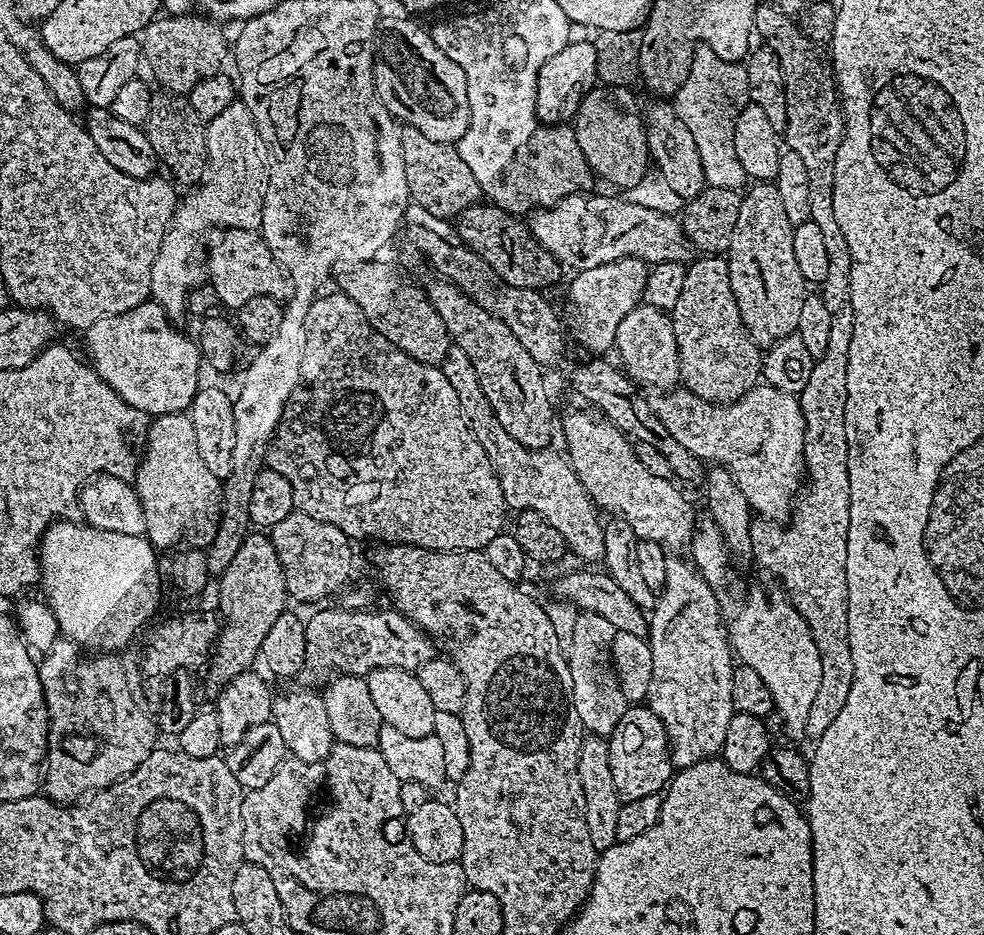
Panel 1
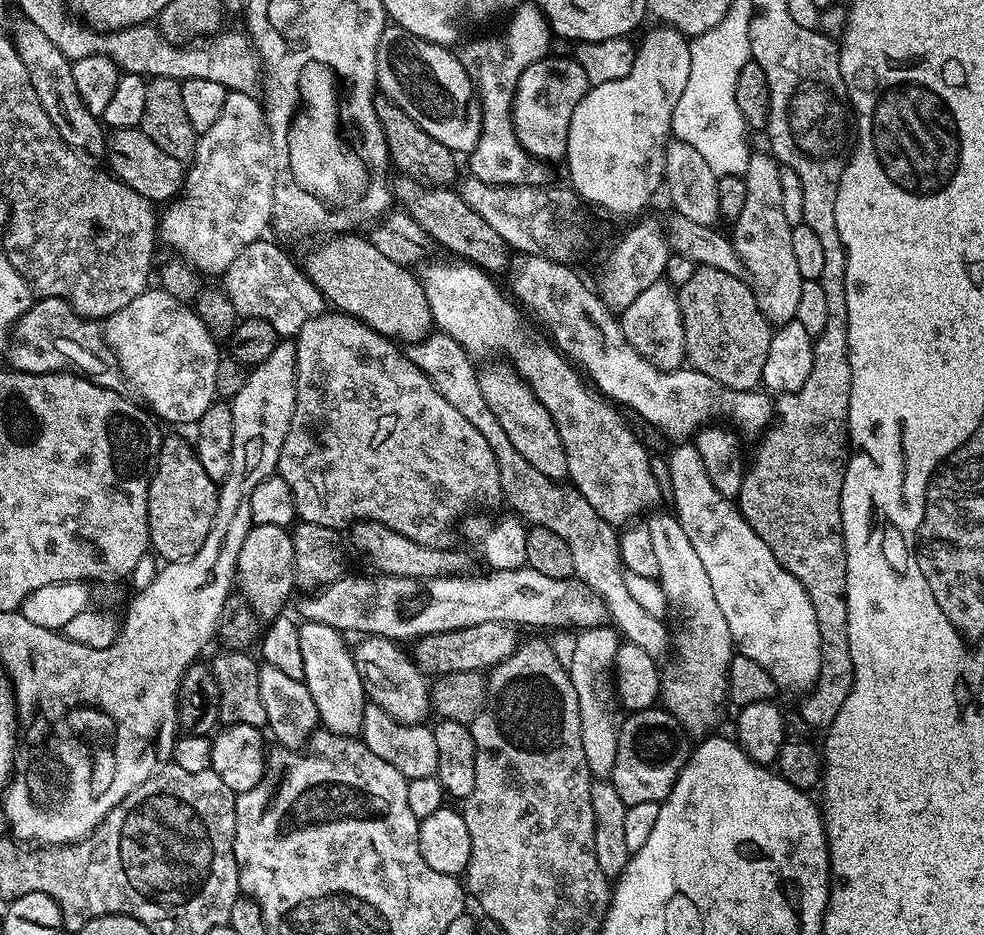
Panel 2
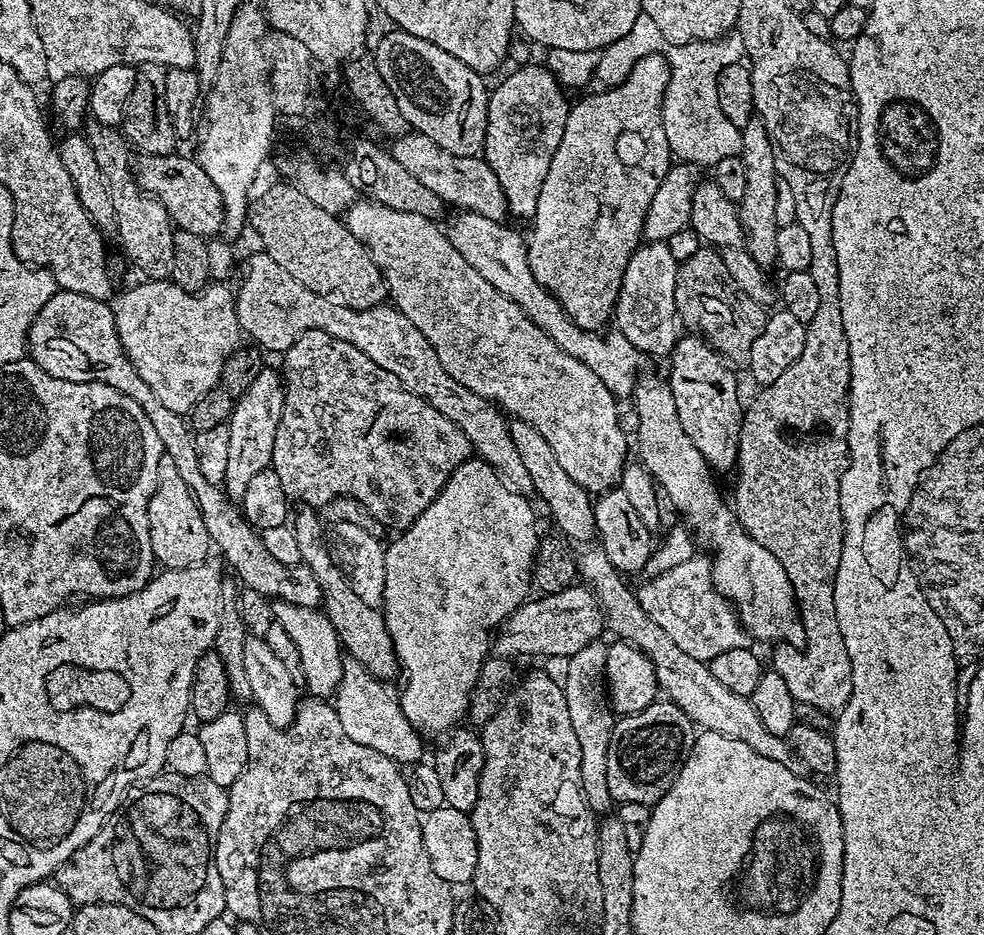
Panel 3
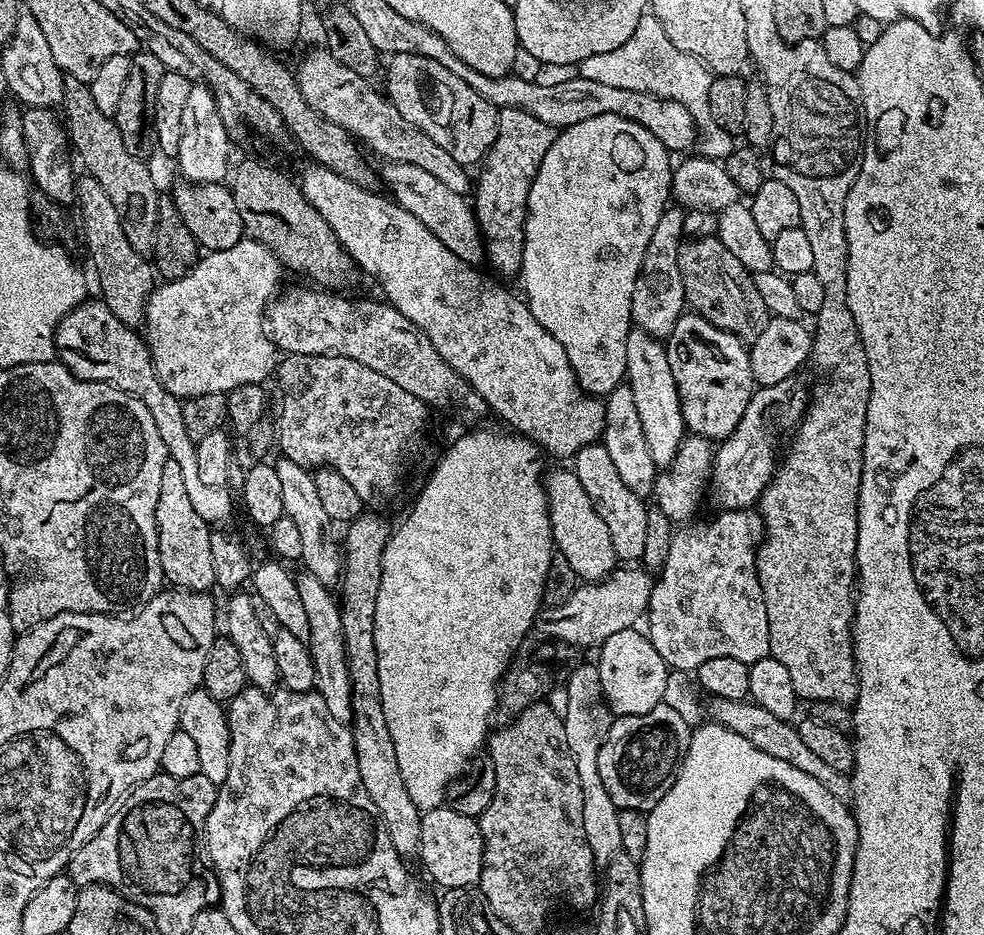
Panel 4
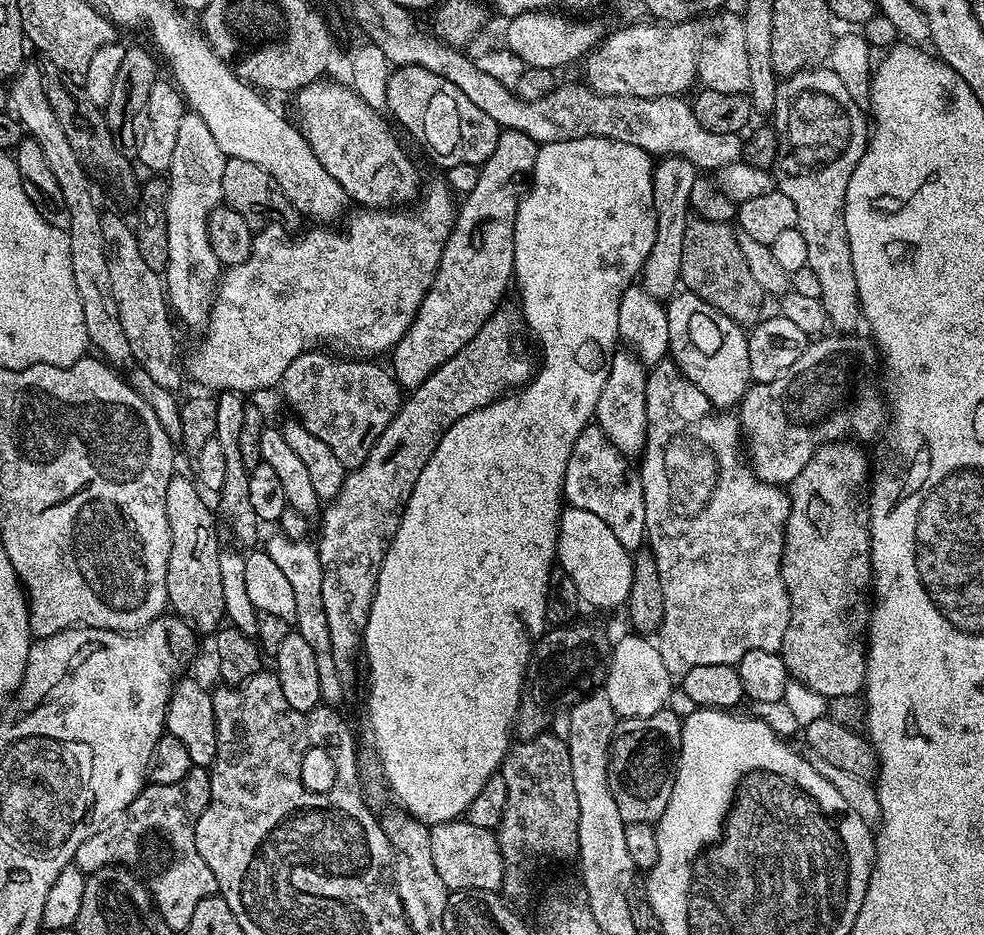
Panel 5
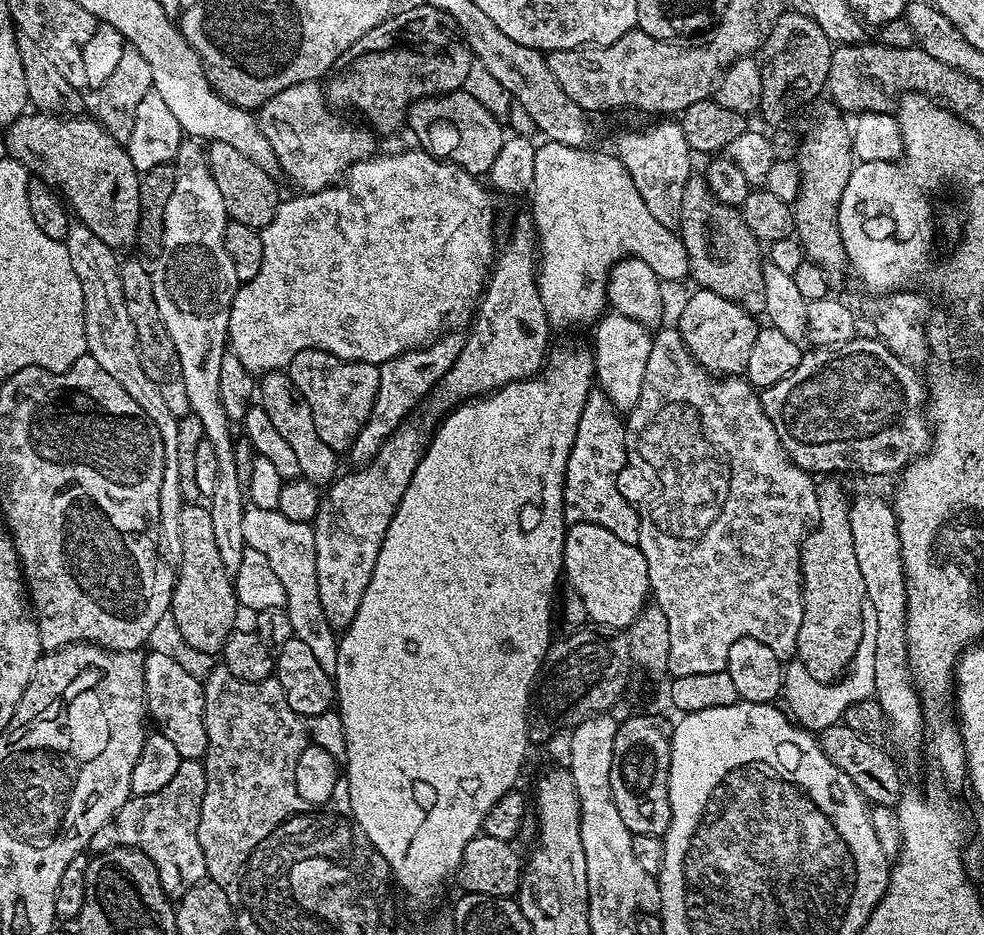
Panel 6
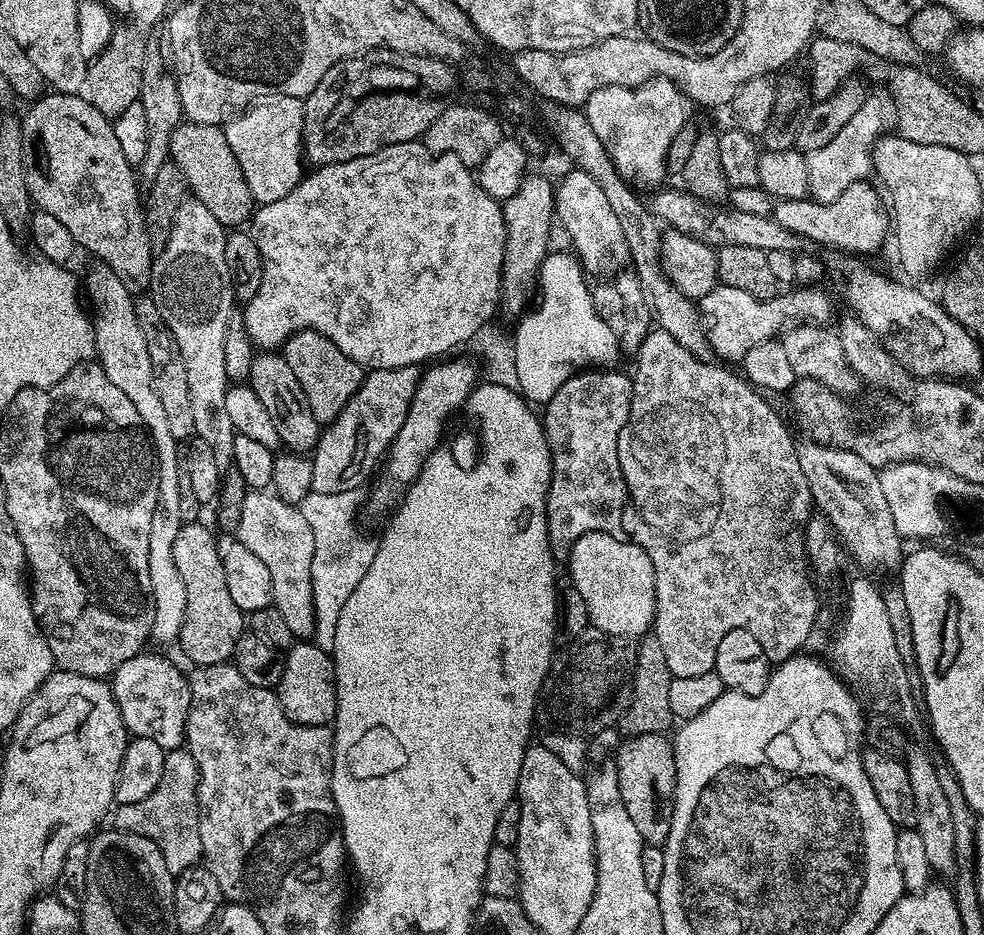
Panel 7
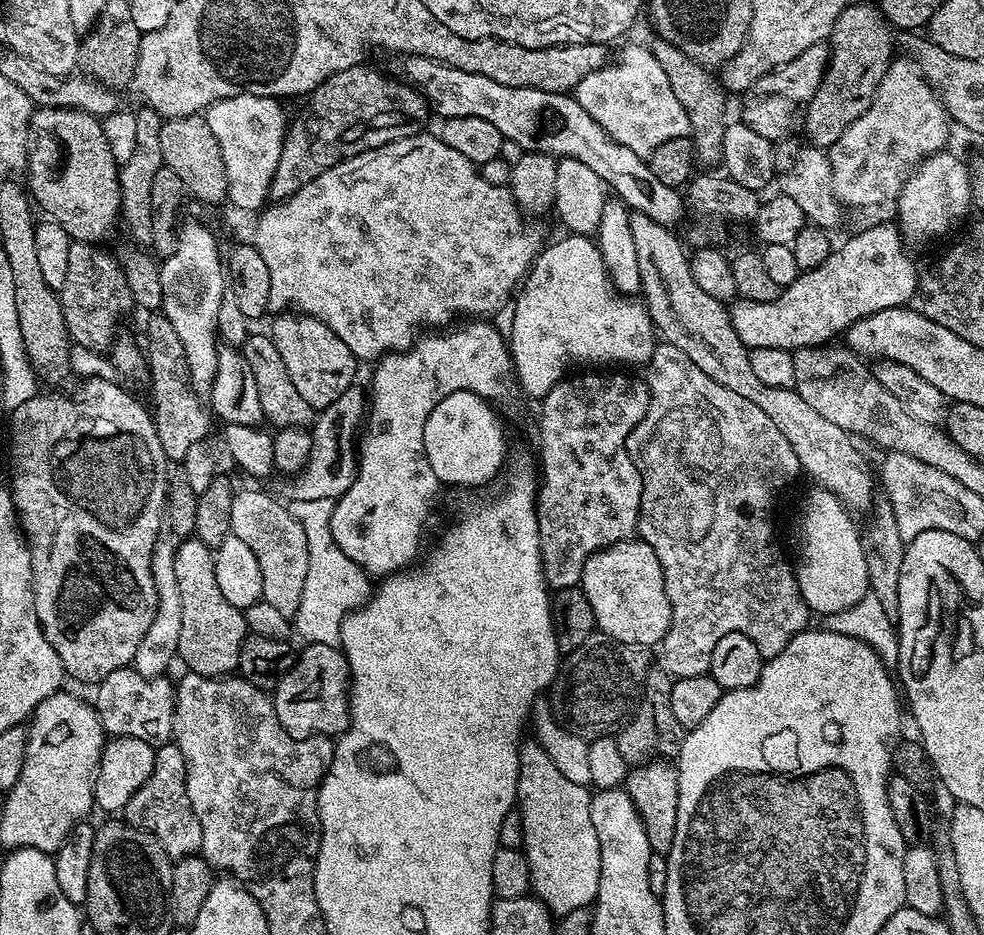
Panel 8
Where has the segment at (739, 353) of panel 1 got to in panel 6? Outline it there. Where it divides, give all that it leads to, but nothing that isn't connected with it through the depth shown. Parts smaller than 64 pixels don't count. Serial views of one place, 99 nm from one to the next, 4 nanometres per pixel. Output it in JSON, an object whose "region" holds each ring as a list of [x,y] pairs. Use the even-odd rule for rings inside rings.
{"region":[[[693,174],[686,182],[686,190],[682,190],[682,214],[678,225],[680,241],[686,246],[688,255],[688,271],[691,279],[696,279],[695,287],[706,291],[713,291],[714,294],[728,299],[732,303],[739,304],[748,313],[760,314],[766,306],[766,286],[764,285],[764,264],[759,252],[762,244],[756,239],[756,235],[746,226],[744,216],[739,208],[731,208],[718,198],[710,190],[710,186],[704,180],[703,175]]]}

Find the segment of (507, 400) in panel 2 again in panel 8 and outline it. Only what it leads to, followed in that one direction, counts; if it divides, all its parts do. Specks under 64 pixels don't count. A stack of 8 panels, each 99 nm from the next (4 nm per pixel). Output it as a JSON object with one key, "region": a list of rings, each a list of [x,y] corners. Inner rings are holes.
{"region":[[[639,538],[621,540],[619,544],[609,544],[599,552],[592,553],[584,563],[584,569],[578,578],[578,586],[586,594],[590,607],[594,609],[596,627],[603,635],[623,644],[637,646],[659,645],[663,641],[672,621],[670,600],[666,598],[666,586],[658,554],[654,554],[652,547],[643,540]]]}

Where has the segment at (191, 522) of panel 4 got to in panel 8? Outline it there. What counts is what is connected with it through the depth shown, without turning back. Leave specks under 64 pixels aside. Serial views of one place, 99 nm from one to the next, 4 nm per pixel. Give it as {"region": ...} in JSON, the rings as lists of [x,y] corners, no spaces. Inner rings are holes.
{"region":[[[197,538],[181,539],[174,554],[174,575],[178,577],[178,594],[182,598],[182,634],[178,634],[178,660],[189,672],[217,678],[235,673],[240,667],[240,651],[249,636],[241,609],[230,606],[216,577],[216,553]]]}

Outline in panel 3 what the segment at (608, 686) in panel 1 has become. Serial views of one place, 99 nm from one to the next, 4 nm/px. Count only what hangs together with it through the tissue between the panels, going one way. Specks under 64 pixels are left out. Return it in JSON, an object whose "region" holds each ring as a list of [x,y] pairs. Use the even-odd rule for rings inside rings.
{"region":[[[604,642],[582,646],[578,654],[569,656],[570,668],[562,684],[566,706],[570,710],[570,722],[574,722],[574,734],[578,738],[578,750],[582,750],[582,790],[589,808],[596,814],[607,813],[611,809],[608,807],[614,804],[610,785],[606,783],[606,758],[614,723],[606,683],[607,653],[608,644]]]}

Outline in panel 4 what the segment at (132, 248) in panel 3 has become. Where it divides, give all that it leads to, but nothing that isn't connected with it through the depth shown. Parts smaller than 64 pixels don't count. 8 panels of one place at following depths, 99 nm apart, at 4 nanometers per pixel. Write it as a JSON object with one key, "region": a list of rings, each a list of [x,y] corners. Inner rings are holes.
{"region":[[[73,76],[64,78],[62,112],[69,143],[76,150],[77,159],[84,164],[87,175],[92,176],[109,197],[130,245],[142,255],[147,255],[153,244],[157,228],[158,202],[156,182],[149,168],[126,146],[115,119],[103,114],[95,105],[91,87]]]}

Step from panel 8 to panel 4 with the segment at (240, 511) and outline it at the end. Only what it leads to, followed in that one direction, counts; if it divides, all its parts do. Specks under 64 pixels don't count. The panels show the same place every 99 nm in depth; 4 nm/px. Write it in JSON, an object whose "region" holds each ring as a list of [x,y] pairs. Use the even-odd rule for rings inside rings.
{"region":[[[301,571],[296,576],[298,595],[302,597],[302,606],[306,609],[306,618],[310,618],[310,634],[307,645],[312,650],[314,658],[314,670],[316,671],[315,691],[326,702],[330,714],[334,718],[348,722],[352,718],[352,687],[350,686],[350,674],[348,663],[344,657],[344,635],[342,634],[342,618],[340,606],[333,591],[326,587],[314,574]]]}

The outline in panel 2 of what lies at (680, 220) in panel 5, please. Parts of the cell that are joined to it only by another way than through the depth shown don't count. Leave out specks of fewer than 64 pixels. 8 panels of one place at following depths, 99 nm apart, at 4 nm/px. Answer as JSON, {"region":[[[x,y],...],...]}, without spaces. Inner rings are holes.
{"region":[[[667,279],[656,280],[652,286],[642,290],[634,302],[622,308],[618,316],[620,329],[627,342],[647,362],[661,368],[663,371],[674,371],[685,363],[684,327],[680,313],[678,292]]]}

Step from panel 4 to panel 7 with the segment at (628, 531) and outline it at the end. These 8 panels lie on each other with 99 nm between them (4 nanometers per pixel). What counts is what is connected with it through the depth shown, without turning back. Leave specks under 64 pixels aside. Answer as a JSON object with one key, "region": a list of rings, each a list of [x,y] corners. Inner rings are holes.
{"region":[[[581,370],[546,402],[544,433],[552,451],[552,481],[546,522],[552,558],[567,561],[574,542],[587,532],[619,533],[626,524],[626,485],[618,462],[618,434],[632,405],[632,382],[616,370]]]}

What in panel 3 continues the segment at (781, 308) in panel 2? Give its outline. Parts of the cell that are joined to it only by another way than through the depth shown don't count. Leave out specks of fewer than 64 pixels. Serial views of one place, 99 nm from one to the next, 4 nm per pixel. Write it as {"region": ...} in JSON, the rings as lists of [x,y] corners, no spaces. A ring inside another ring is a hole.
{"region":[[[758,118],[750,119],[746,126],[740,129],[741,150],[739,153],[740,161],[746,166],[746,194],[738,202],[740,210],[740,221],[744,226],[744,239],[748,253],[763,266],[770,266],[777,263],[776,247],[778,246],[778,230],[780,225],[776,223],[774,210],[778,207],[778,177],[776,174],[776,147],[772,144],[770,134],[766,126]]]}

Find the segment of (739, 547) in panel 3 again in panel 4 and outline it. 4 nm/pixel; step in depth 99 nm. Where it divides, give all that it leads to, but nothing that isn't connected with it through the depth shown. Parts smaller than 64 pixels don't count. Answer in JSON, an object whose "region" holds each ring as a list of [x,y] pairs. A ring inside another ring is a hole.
{"region":[[[633,330],[626,338],[626,383],[634,394],[634,406],[638,406],[638,418],[642,422],[642,434],[646,438],[646,446],[650,450],[650,458],[654,458],[657,469],[667,469],[680,443],[684,441],[686,429],[680,395],[674,382],[674,374],[670,374],[668,350],[663,339]]]}

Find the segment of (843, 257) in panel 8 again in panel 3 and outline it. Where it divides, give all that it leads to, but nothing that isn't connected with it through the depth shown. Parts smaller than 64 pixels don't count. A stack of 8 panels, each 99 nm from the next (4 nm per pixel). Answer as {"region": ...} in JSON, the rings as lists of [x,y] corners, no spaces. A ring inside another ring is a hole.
{"region":[[[681,335],[670,357],[670,387],[674,394],[674,406],[678,406],[678,419],[682,422],[682,430],[686,430],[690,442],[698,446],[702,458],[706,458],[713,473],[731,473],[736,468],[740,431],[744,421],[745,405],[740,404],[740,384],[732,373],[733,365],[703,336],[691,335]]]}

